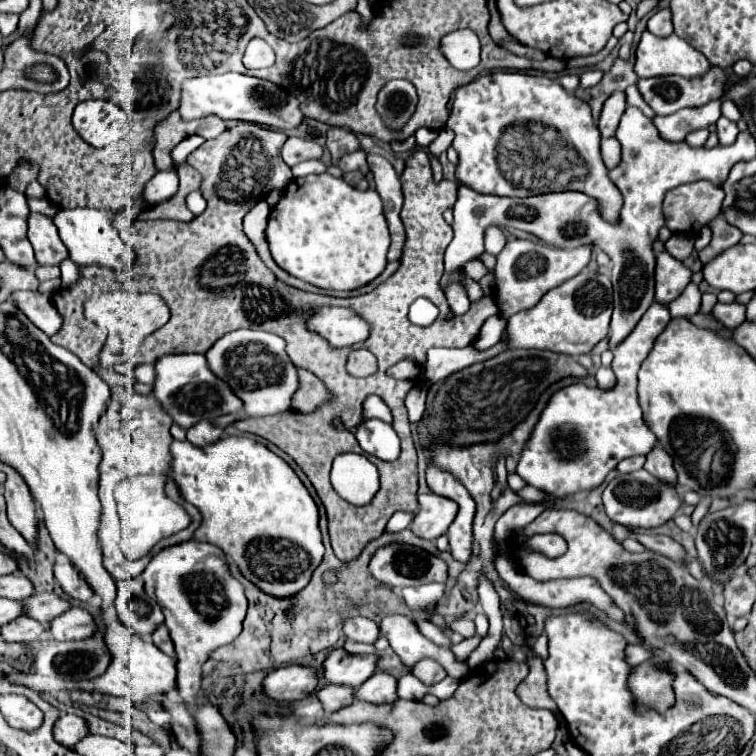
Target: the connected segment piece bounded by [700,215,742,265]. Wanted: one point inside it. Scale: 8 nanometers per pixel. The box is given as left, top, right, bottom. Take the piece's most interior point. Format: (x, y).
(724, 236)

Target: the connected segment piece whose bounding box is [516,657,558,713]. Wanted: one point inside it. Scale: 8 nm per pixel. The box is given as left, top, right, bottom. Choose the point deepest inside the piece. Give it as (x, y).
(532, 690)

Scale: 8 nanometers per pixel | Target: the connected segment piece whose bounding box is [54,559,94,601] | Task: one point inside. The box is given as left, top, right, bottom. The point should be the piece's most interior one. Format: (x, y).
(67, 575)

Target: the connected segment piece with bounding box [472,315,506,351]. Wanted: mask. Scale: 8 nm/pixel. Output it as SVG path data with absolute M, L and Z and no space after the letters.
M502 315L490 317L490 319L482 325L482 329L480 329L478 337L474 339L472 347L478 349L478 351L486 351L486 349L494 347L494 345L500 341L500 335L502 335L504 327L506 327L506 319L504 319Z

